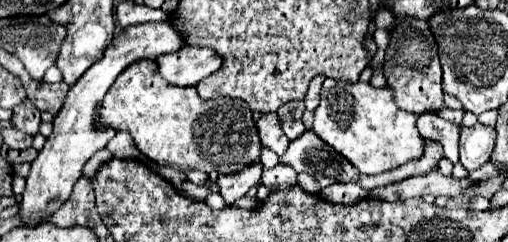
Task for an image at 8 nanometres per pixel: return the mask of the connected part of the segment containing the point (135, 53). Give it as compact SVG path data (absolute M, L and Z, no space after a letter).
M149 22L149 24L135 24L123 28L117 38L111 40L105 56L95 62L67 92L65 104L61 106L59 114L53 120L53 134L47 138L39 156L31 162L31 172L27 176L27 188L19 206L17 216L21 218L21 226L39 226L47 216L57 212L61 204L71 196L75 182L83 176L85 162L107 142L115 136L113 128L97 126L99 124L99 110L107 90L113 86L117 76L139 60L155 60L161 54L175 52L183 46L181 34L171 26L171 22Z

